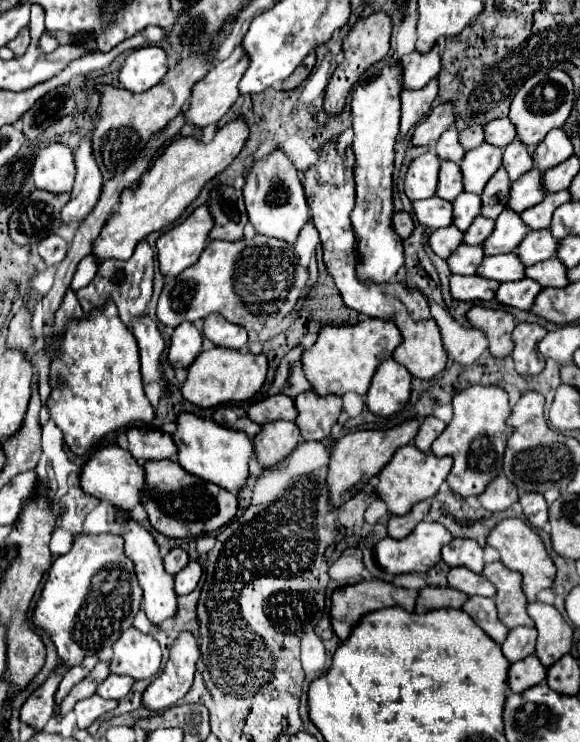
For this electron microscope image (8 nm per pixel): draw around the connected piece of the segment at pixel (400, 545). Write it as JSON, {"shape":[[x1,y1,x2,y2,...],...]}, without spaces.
{"shape":[[422,521,416,525,416,529,396,541,396,539,382,539,378,545,376,545,376,559,380,563,380,567,388,573,394,573,394,575,400,575,400,573,426,573,428,569,432,569,438,561,440,561,440,549,452,541,452,535,440,525,440,523,434,523,434,521]]}

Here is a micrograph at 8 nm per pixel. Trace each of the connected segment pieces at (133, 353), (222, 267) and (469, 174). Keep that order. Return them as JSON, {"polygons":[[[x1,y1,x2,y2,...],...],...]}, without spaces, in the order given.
{"polygons":[[[112,301,92,311,90,319,72,321,60,341,60,355,52,363,50,417,62,429,74,455,86,455,108,435,134,425,150,425,154,407,144,395,138,345,132,331,120,321]],[[256,235,250,241,240,239,236,243,210,241,192,267,184,269,174,283,164,285,156,315,170,329,178,327,182,321,194,323,212,313,222,315,230,323,252,329,272,317,286,317,298,303,306,281,308,271,300,267,298,257,294,255,294,245,290,247,284,241,264,235]],[[482,143,480,147,468,151,460,163,464,191,480,195,488,179,498,171,502,163,502,149]]]}

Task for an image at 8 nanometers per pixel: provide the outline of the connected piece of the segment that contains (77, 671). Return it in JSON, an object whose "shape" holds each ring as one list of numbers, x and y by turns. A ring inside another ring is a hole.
{"shape":[[90,655,90,657,86,657,80,665,68,669,68,673,62,677,60,687,58,687,58,691,56,691,56,705,62,703,62,699,70,693,70,689,72,689,76,683,80,683,80,681,92,671,92,667,94,667,96,663,98,663,98,657,96,657,96,655]]}

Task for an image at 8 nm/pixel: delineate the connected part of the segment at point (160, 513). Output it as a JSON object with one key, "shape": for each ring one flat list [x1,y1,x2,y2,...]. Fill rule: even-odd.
{"shape":[[172,459,150,461,144,465,144,469,146,469,144,507,148,511,152,527,162,535,176,539,176,537,196,537,202,533,214,533,234,519,238,511,236,493,224,491,214,483,202,481,200,477,184,471,180,463]]}

